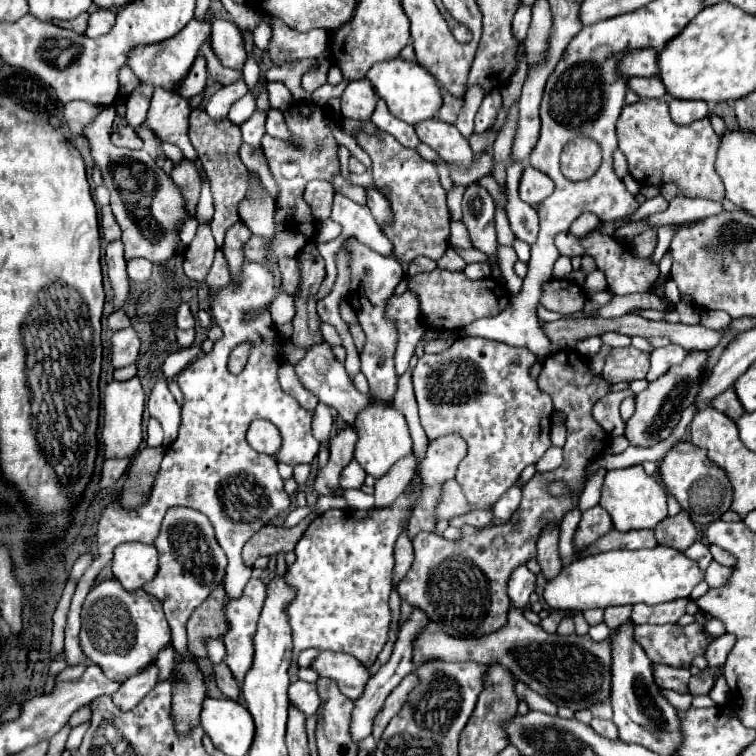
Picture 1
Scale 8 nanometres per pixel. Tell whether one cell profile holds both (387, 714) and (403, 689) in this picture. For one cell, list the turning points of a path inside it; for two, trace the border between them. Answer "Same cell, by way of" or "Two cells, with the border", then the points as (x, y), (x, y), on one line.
Same cell, by way of (395, 702)

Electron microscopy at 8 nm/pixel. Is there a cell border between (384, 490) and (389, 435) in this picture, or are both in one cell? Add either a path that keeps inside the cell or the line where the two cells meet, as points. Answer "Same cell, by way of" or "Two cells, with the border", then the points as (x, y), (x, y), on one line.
Two cells, with the border (376, 480), (387, 475), (397, 461), (408, 457), (410, 454), (414, 454)

